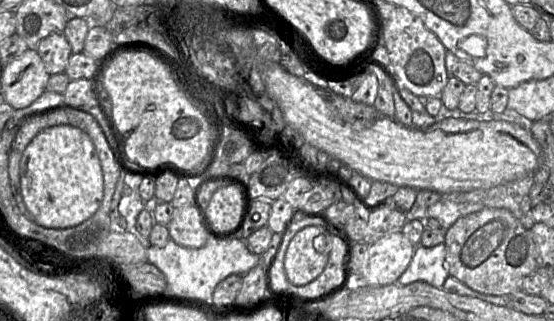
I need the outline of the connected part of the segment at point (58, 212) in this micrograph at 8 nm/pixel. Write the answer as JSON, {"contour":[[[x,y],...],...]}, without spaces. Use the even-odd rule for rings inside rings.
{"contour":[[[71,125],[43,128],[23,152],[20,189],[26,208],[42,227],[66,229],[91,218],[103,200],[103,173],[89,136]]]}

